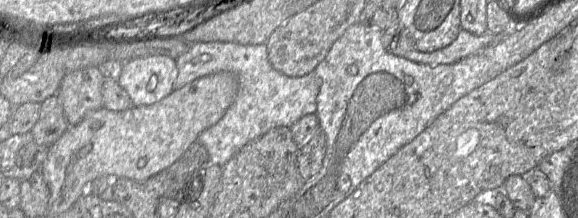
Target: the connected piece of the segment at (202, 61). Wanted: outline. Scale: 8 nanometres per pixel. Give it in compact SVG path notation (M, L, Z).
M198 42L191 44L188 51L176 59L178 75L173 89L178 90L186 84L220 71L232 72L238 79L238 92L232 105L224 116L213 126L202 131L197 141L205 146L209 154L209 162L224 166L243 146L279 126L291 127L300 118L316 112L316 98L320 90L321 79L310 72L301 77L289 77L276 70L268 58L267 44L242 45L231 42Z

